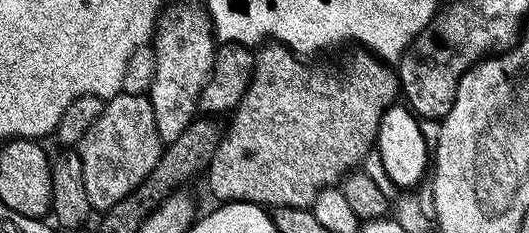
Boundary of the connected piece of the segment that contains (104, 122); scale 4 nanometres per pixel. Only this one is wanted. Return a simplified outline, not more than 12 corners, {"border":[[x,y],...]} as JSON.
{"border":[[122,92],[75,146],[94,211],[136,195],[163,149],[145,94]]}

